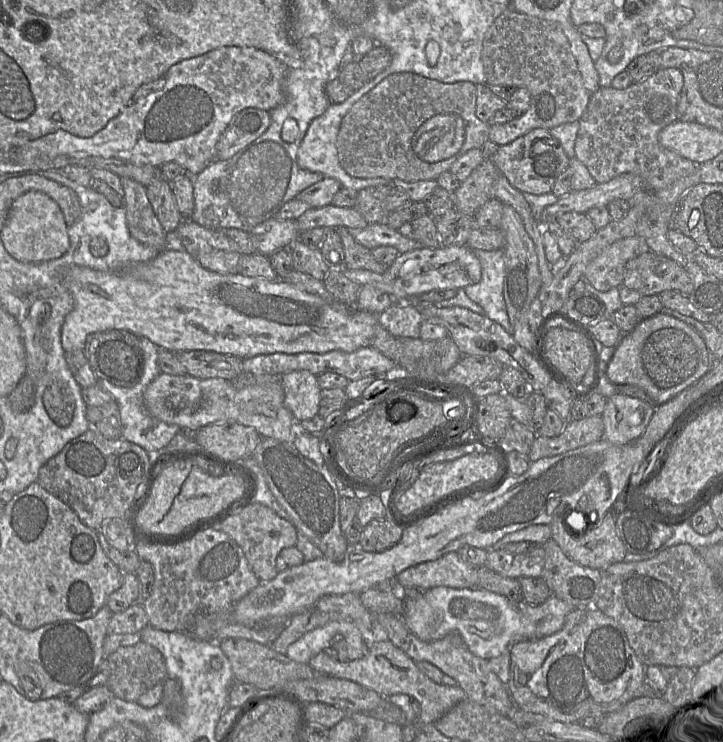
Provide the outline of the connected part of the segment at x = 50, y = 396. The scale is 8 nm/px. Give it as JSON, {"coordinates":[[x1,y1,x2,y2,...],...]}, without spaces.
{"coordinates":[[51,379,46,384,42,402,48,416,57,426,69,426,74,415,75,400,61,379]]}

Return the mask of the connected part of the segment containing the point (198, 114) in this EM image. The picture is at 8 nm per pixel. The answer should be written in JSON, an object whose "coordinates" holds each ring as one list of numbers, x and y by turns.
{"coordinates":[[218,48,171,66,161,90,131,101,95,135,78,137,59,129,12,151,20,163,46,163,60,155,117,158,155,167,175,162,195,177,215,160,216,145,237,113,246,108,271,111,283,103,287,69,259,48]]}

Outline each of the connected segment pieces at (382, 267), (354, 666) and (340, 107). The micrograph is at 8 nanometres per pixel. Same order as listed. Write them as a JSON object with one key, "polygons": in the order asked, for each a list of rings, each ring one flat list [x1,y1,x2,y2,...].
{"polygons":[[[335,228,341,236,344,249,344,267,347,269,364,269,384,275,388,266,377,261,370,249,361,245,347,228]],[[389,639,371,641,367,653,360,659,340,662,328,656,324,651,311,658,309,665,317,675,329,675,347,679,372,689,383,696,406,694,421,704,420,721,434,724,439,718,450,711,458,703,466,699,466,693,456,687,437,684,426,676,403,650,395,646]],[[345,100,341,103,330,103,326,111,319,117,313,119,309,125,306,135,299,147,297,161,301,168,312,172,318,172,325,177,337,179,342,187,361,191,370,186,391,185,394,179,388,178,356,178,349,175,342,167,336,146,337,135,344,116,352,107,352,101]]]}

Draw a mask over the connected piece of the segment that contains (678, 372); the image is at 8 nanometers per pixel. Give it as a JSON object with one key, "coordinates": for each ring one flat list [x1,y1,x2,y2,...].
{"coordinates":[[662,328,644,342,642,361,648,376,661,389,674,387,691,377,698,366,699,351,692,339,682,330]]}

